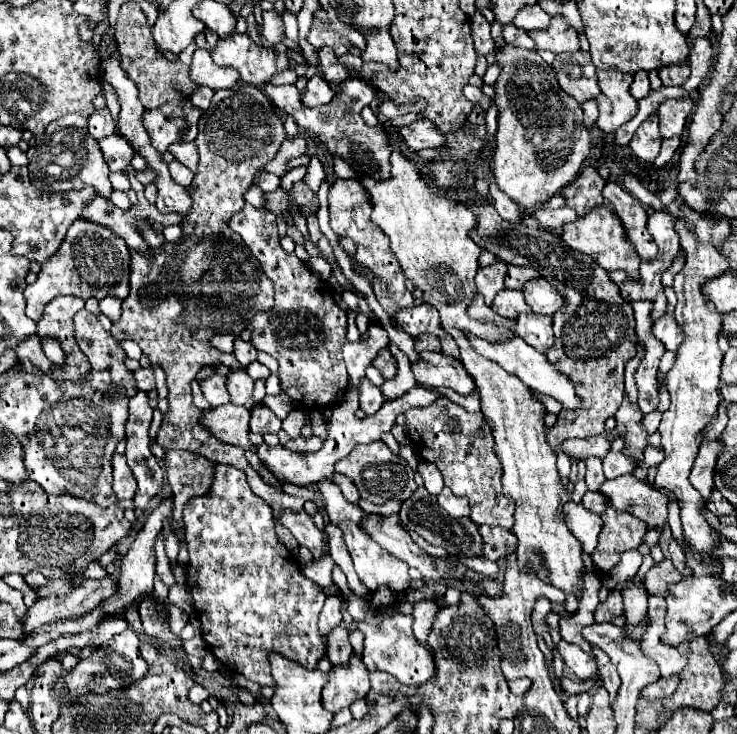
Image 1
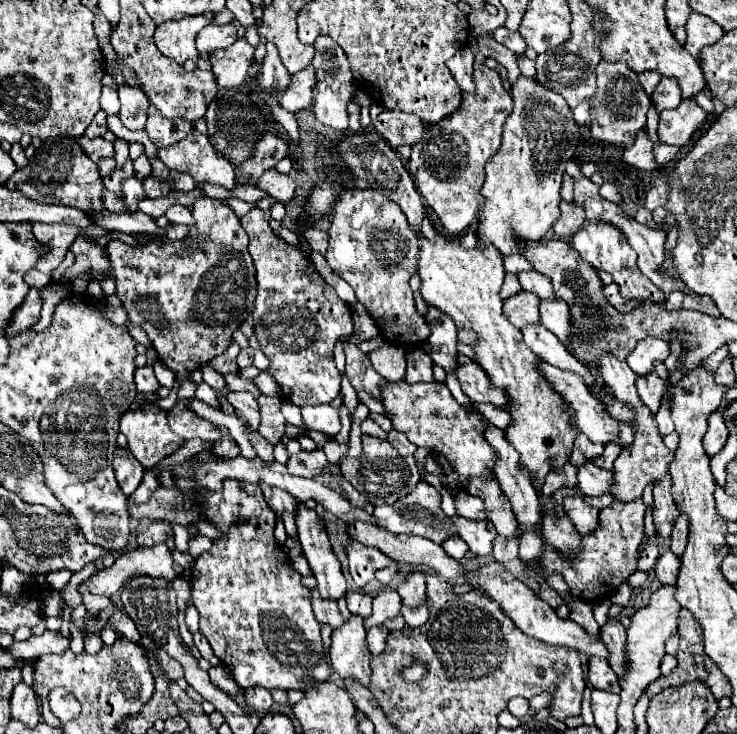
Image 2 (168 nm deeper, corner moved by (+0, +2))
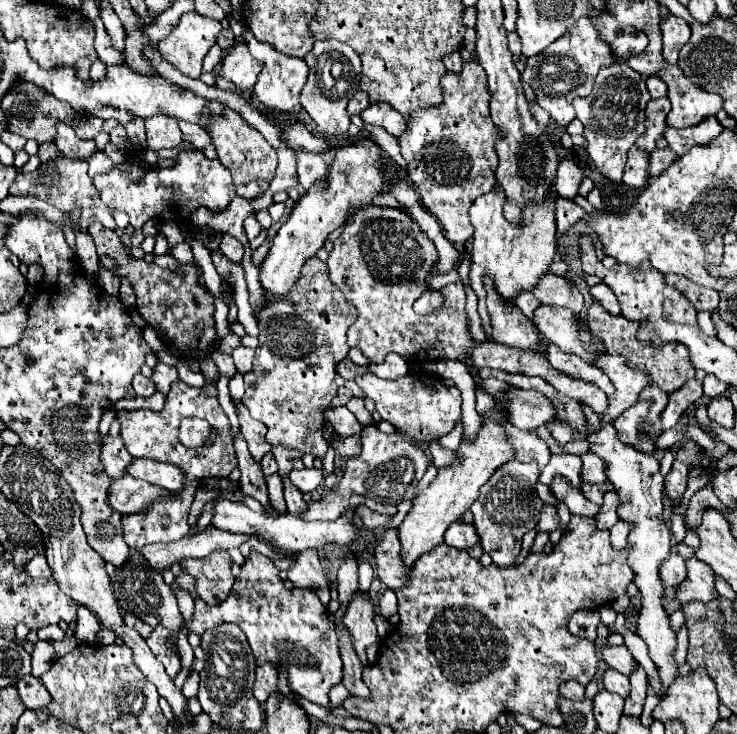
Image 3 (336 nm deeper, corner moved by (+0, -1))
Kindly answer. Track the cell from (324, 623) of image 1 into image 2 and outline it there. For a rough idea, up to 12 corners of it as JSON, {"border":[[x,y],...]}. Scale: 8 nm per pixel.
{"border":[[299,503],[303,555],[325,599],[345,597],[345,577],[317,513]]}

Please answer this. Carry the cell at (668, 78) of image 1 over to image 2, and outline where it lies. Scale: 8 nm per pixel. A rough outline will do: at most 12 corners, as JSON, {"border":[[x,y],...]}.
{"border":[[663,77],[651,95],[659,111],[681,103],[677,81]]}

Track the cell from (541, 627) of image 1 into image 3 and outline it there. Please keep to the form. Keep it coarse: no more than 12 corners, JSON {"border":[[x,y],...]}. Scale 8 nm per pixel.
{"border":[[509,460],[471,504],[483,550],[511,566],[537,526],[537,462]]}

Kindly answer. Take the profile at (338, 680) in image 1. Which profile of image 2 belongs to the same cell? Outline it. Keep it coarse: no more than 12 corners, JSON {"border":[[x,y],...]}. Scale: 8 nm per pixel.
{"border":[[363,617],[333,631],[331,669],[369,687]]}

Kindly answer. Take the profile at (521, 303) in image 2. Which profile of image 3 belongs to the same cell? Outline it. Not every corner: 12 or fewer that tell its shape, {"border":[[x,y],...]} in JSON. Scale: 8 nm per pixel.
{"border":[[541,306],[535,324],[551,344],[593,362],[579,338],[579,314]]}

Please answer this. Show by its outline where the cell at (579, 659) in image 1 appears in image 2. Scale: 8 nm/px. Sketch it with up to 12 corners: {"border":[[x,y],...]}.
{"border":[[589,657],[587,679],[595,689],[621,691],[607,659]]}

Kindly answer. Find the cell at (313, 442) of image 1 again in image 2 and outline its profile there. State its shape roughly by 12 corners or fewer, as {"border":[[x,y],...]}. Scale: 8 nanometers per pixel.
{"border":[[321,449],[289,455],[291,475],[313,479],[327,465]]}

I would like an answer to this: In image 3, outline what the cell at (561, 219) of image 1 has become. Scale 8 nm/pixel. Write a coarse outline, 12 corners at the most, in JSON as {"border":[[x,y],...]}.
{"border":[[555,198],[559,232],[567,232],[585,210],[573,200]]}

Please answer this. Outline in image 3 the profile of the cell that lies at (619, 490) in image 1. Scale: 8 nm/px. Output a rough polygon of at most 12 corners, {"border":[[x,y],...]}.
{"border":[[573,454],[551,456],[541,470],[541,482],[561,474],[581,486],[581,458]]}

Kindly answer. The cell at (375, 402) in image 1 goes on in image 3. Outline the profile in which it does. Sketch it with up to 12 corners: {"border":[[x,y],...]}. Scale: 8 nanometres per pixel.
{"border":[[353,360],[337,362],[337,374],[345,380],[365,374],[365,366]]}

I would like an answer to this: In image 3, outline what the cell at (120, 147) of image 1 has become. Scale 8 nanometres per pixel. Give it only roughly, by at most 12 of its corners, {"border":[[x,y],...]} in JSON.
{"border":[[57,124],[57,148],[65,158],[89,158],[93,140],[81,140],[67,124]]}

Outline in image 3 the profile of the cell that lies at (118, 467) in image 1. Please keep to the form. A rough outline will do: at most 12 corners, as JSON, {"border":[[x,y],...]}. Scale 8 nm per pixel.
{"border":[[105,436],[101,462],[113,478],[125,474],[131,458],[119,436]]}

